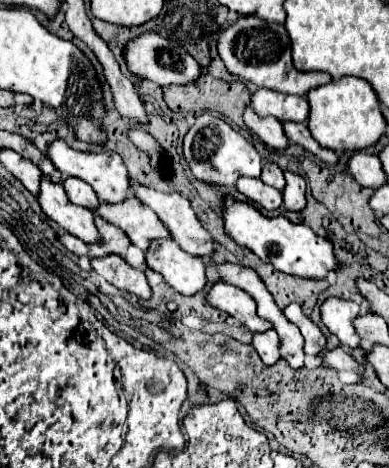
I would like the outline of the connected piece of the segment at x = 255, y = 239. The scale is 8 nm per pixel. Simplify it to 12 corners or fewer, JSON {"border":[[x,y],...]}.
{"border":[[225,199],[225,231],[275,269],[325,279],[341,265],[307,225]]}

